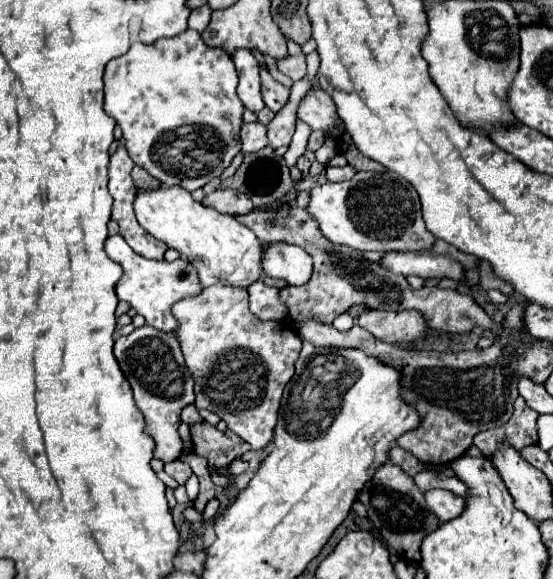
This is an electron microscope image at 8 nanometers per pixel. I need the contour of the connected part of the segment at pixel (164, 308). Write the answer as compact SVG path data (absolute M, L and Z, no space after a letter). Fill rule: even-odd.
M110 235L106 239L106 253L112 261L120 263L124 269L124 275L116 283L116 297L120 301L130 303L138 315L146 319L146 325L156 327L160 331L174 331L176 319L170 313L170 307L190 295L196 295L202 291L196 269L186 259L176 259L172 263L168 261L152 261L146 259L130 249L130 245L124 241L122 235Z

